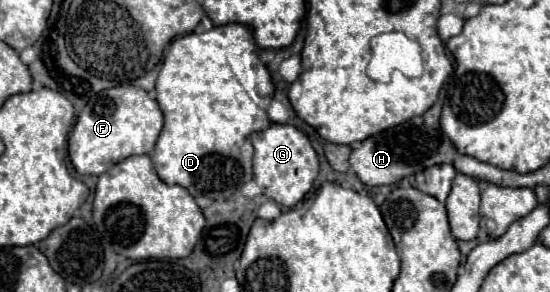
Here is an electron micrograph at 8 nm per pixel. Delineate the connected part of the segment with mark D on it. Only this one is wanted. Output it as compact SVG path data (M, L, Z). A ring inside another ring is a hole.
M226 24L202 34L192 32L176 38L170 44L156 80L156 100L164 112L164 128L152 154L154 168L166 184L184 186L192 196L226 200L238 194L240 188L252 180L254 148L250 134L256 130L266 130L270 126L266 110L270 106L274 90L267 67L262 64L262 60L258 60L260 58L254 36L242 24Z

